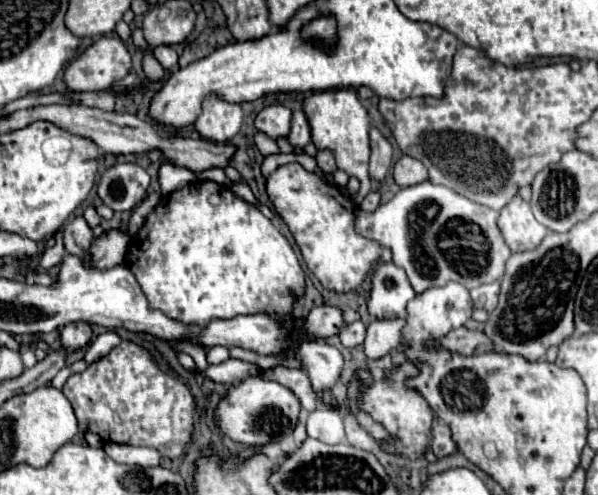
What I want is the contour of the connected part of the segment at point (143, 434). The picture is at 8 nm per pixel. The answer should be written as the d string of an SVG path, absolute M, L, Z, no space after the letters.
M122 341L106 357L90 363L86 371L72 375L62 391L64 395L68 395L76 411L80 431L96 433L106 443L112 441L112 443L154 447L156 451L160 451L162 457L170 459L180 457L184 453L184 447L190 443L194 431L194 409L196 409L194 395L176 375L164 373L156 363L156 359L134 341Z

